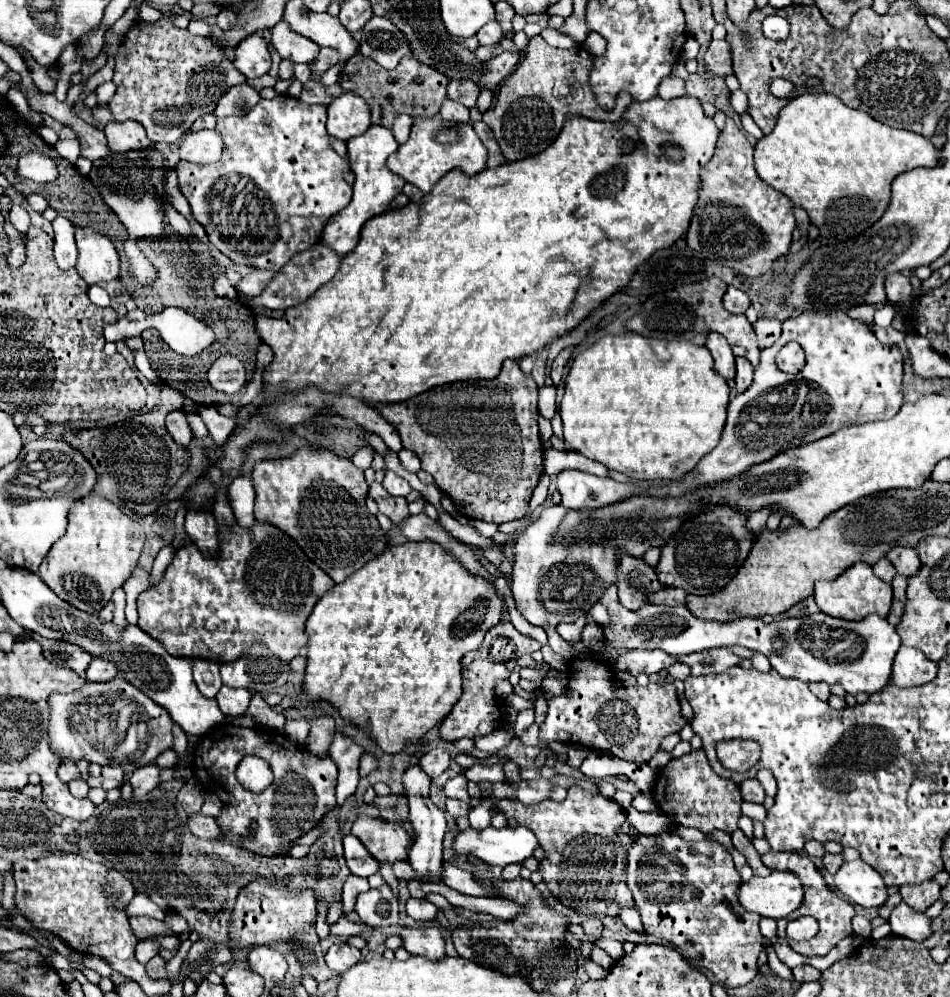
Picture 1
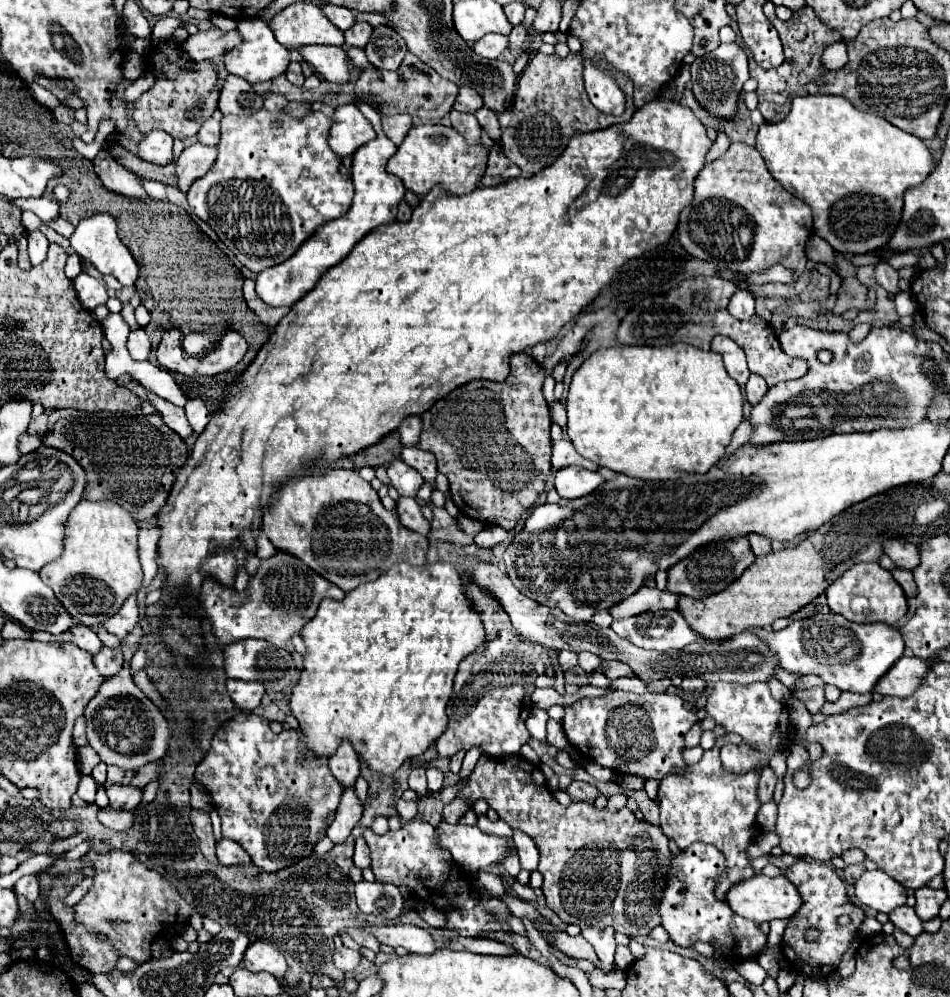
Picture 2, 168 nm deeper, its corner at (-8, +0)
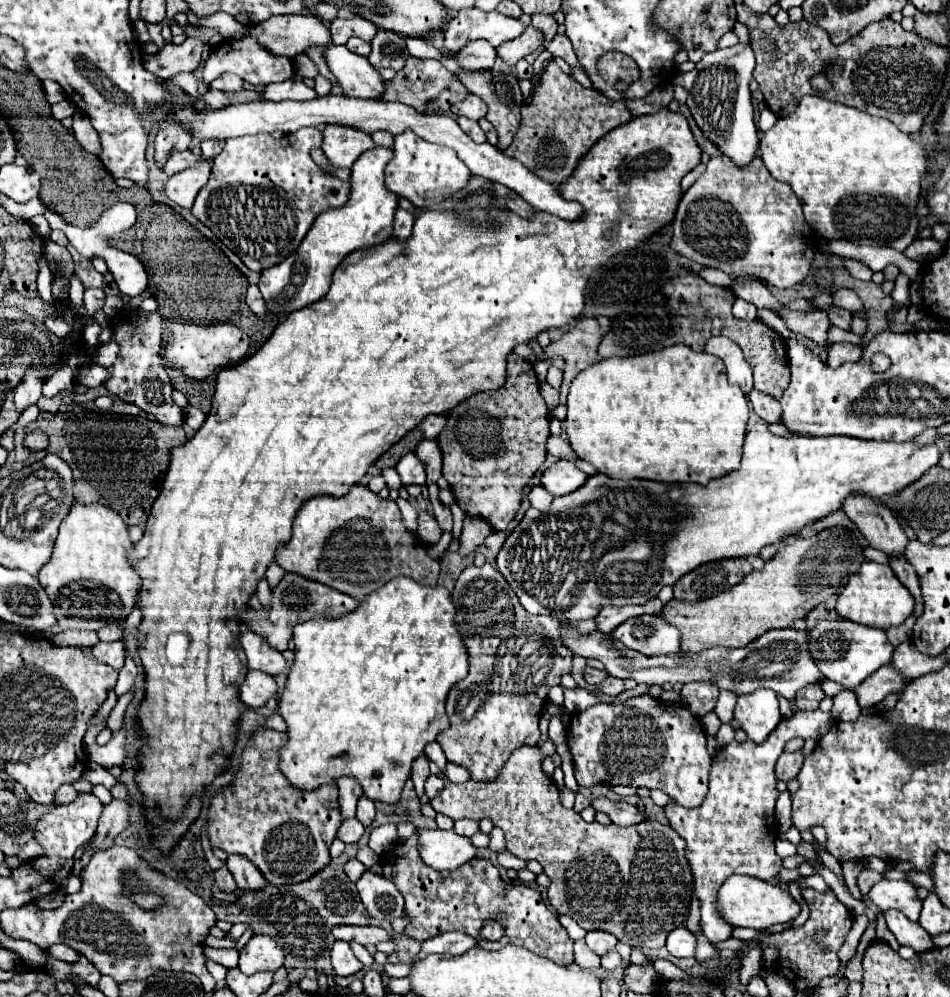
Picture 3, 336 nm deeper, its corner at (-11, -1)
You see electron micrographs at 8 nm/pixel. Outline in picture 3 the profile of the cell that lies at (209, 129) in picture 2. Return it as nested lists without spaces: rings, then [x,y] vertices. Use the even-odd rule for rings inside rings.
[[[202,141],[202,153],[206,159],[214,159],[224,147],[224,141]]]

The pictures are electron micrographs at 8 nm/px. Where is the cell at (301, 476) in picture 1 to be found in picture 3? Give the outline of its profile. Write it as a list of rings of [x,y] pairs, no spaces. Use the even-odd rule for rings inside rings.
[[[356,485],[346,497],[314,497],[306,501],[294,519],[290,543],[280,545],[276,551],[276,563],[288,573],[296,573],[312,581],[316,579],[318,583],[346,593],[360,603],[372,591],[398,575],[410,577],[420,585],[436,585],[440,573],[440,563],[428,557],[428,551],[420,549],[420,541],[406,531],[398,505],[390,499],[380,499],[364,485]]]

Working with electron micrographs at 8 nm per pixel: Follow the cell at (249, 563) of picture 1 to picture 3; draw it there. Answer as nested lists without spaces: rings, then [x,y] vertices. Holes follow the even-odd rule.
[[[286,573],[282,583],[272,589],[272,609],[266,611],[266,609],[260,609],[260,611],[254,611],[254,609],[248,609],[244,611],[240,617],[242,617],[242,623],[258,633],[262,633],[266,639],[270,639],[270,645],[278,651],[286,651],[288,649],[288,643],[292,639],[292,629],[302,623],[302,621],[310,621],[314,619],[316,615],[320,617],[326,617],[326,619],[336,619],[336,617],[342,617],[350,611],[354,611],[360,603],[354,599],[354,597],[348,597],[344,593],[338,593],[336,589],[330,589],[322,583],[316,583],[316,581],[310,581],[310,579],[304,579],[304,577],[298,577],[298,575],[290,575]]]

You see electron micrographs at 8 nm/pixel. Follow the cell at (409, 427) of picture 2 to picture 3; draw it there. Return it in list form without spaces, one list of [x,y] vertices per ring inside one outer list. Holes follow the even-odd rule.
[[[442,413],[442,415],[428,415],[428,417],[420,423],[426,439],[438,437],[438,433],[444,429],[444,425],[446,425],[446,415],[444,415],[444,413]]]

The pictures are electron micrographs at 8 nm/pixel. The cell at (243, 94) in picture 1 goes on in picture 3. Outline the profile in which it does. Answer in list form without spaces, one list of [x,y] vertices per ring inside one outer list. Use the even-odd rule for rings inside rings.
[[[224,73],[224,75],[220,75],[218,79],[214,79],[214,81],[210,83],[210,87],[220,89],[220,91],[226,91],[226,93],[236,93],[236,91],[242,89],[242,83],[244,83],[244,81],[242,81],[238,75]]]

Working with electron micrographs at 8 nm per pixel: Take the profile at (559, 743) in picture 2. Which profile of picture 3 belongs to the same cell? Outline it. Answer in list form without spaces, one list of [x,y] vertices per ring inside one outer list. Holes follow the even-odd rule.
[[[546,741],[544,745],[536,745],[536,747],[520,747],[518,751],[512,753],[510,761],[506,763],[506,769],[502,769],[502,775],[498,777],[498,781],[490,781],[490,783],[476,783],[476,781],[466,781],[466,783],[448,783],[442,793],[438,797],[434,797],[430,803],[432,807],[436,809],[436,813],[442,813],[450,819],[474,819],[474,821],[482,821],[482,819],[490,819],[496,827],[500,827],[504,831],[504,837],[506,837],[506,847],[510,853],[514,853],[516,857],[524,859],[524,861],[530,861],[530,859],[536,859],[542,863],[544,867],[544,873],[550,877],[550,905],[558,911],[558,913],[564,913],[564,915],[570,915],[582,929],[586,931],[594,931],[594,929],[600,929],[600,931],[608,931],[612,935],[618,937],[618,941],[630,945],[630,947],[648,947],[648,949],[660,949],[664,947],[666,943],[666,937],[672,929],[676,927],[682,927],[686,923],[686,917],[688,917],[688,911],[690,911],[690,901],[694,897],[694,891],[692,891],[692,869],[688,865],[688,859],[686,859],[686,841],[682,841],[682,837],[672,829],[672,827],[666,827],[658,821],[642,821],[638,825],[632,825],[632,827],[618,827],[618,825],[600,825],[600,823],[586,823],[574,809],[564,809],[558,801],[558,787],[550,781],[550,777],[542,771],[542,761],[550,755],[550,753],[556,753],[556,747],[552,741]]]

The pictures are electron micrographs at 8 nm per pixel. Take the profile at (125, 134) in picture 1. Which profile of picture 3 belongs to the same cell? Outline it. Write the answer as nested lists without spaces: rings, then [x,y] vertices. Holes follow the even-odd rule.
[[[186,149],[186,151],[182,151],[182,153],[174,153],[174,155],[170,155],[170,159],[166,161],[164,173],[166,173],[168,177],[172,177],[172,175],[176,175],[176,173],[188,169],[188,167],[192,167],[196,161],[202,161],[202,159],[204,159],[202,155],[194,155],[190,149]]]

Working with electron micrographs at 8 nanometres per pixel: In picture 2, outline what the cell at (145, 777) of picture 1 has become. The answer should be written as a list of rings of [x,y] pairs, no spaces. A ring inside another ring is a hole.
[[[113,784],[113,786],[107,786],[107,796],[109,796],[109,806],[111,806],[111,808],[135,810],[135,808],[141,804],[143,788]]]

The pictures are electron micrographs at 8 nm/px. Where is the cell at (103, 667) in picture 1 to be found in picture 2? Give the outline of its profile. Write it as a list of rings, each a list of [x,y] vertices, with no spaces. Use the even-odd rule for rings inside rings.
[[[103,648],[99,652],[99,656],[93,658],[93,664],[101,676],[115,676],[123,668],[123,654],[121,654],[121,650]]]

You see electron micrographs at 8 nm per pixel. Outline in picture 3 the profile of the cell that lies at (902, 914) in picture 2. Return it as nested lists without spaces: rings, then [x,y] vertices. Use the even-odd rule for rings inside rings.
[[[890,909],[890,911],[884,913],[884,919],[886,919],[886,927],[894,933],[894,937],[900,945],[908,945],[916,953],[934,949],[932,937],[918,923],[912,923],[904,913],[898,913],[896,909]]]

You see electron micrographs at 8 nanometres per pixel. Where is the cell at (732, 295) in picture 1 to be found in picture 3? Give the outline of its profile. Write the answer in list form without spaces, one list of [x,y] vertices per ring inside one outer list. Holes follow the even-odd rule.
[[[736,299],[734,307],[732,307],[732,315],[734,315],[736,319],[744,319],[744,321],[754,321],[754,319],[758,319],[758,317],[756,317],[756,307],[754,307],[752,303],[748,303],[748,301],[742,301],[742,299]]]

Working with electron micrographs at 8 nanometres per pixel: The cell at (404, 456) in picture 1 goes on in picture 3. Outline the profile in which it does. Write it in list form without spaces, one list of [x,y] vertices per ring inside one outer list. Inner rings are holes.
[[[424,439],[418,443],[416,455],[426,465],[428,479],[438,481],[442,477],[442,451],[438,447],[438,439]]]

